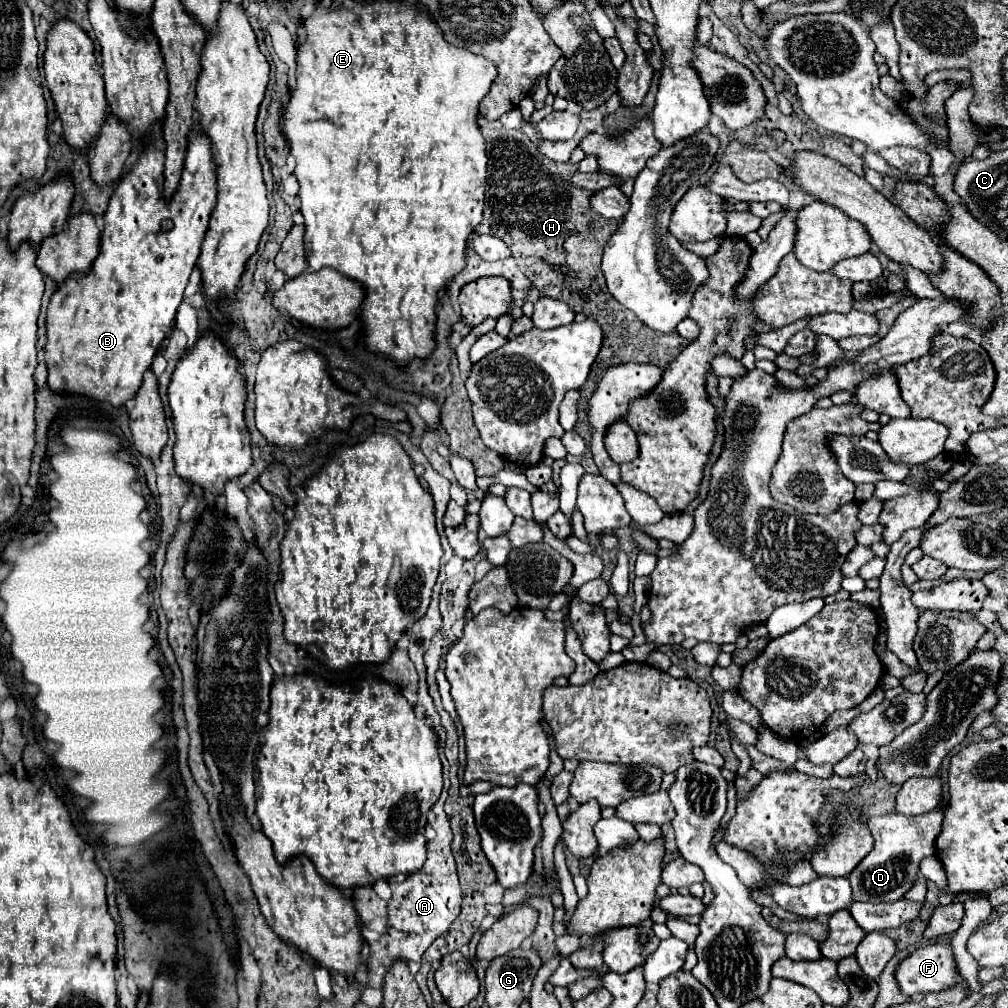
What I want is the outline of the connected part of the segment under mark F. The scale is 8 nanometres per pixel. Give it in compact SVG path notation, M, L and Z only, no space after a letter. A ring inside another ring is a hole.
M949 942L931 944L927 948L917 948L911 956L905 956L895 970L895 980L899 990L907 996L917 992L939 992L953 984L959 984L963 978L957 972L953 962L953 952Z

